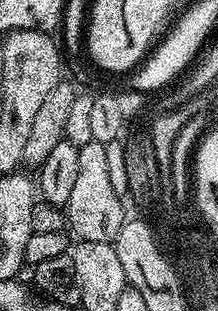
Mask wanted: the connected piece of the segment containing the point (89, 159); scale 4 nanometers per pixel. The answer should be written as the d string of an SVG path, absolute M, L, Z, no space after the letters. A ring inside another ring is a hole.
M99 141L80 145L77 160L77 180L72 194L69 195L69 203L65 206L66 224L69 229L71 227L72 234L76 233L79 241L114 242L125 220L124 198L113 187L113 179L109 175L107 147Z

